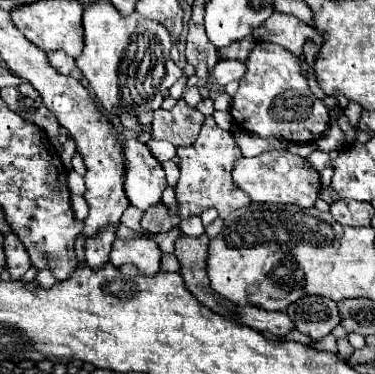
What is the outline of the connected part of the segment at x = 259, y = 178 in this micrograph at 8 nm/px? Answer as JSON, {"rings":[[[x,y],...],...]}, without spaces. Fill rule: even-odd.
{"rings":[[[267,151],[249,159],[241,157],[239,161],[235,161],[231,177],[235,187],[245,191],[251,201],[257,203],[293,203],[297,207],[313,207],[321,191],[319,173],[307,159],[289,151]]]}

